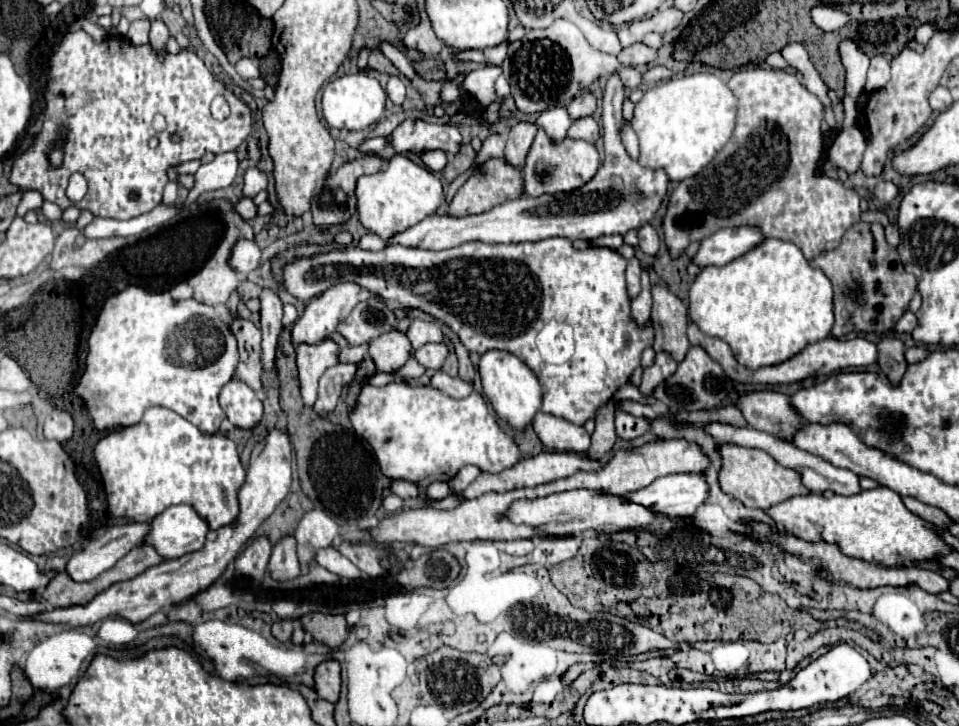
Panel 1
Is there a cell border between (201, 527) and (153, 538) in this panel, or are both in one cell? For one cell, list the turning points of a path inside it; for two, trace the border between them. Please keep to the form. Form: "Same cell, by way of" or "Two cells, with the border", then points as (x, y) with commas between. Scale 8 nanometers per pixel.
Same cell, by way of (158, 536)

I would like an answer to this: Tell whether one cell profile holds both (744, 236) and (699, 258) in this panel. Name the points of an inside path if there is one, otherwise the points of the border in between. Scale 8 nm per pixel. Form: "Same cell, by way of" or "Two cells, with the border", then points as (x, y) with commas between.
Same cell, by way of (719, 258)

